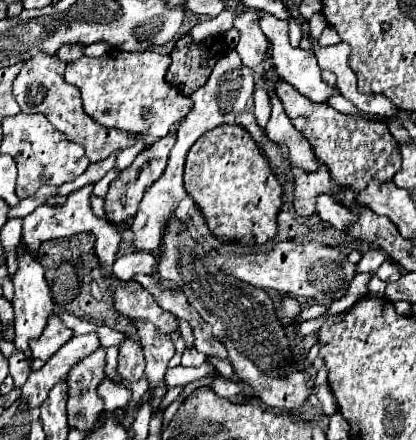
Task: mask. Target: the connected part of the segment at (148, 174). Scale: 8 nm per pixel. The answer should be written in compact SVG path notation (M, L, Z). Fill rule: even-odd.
M178 124L170 128L168 136L160 138L158 142L154 142L148 150L142 150L136 156L136 160L126 170L122 170L120 176L110 184L110 190L106 194L106 206L104 206L106 208L106 216L108 216L110 222L116 222L118 224L118 222L124 222L124 220L132 220L132 216L138 210L138 204L142 200L142 192L146 188L150 188L150 184L154 184L154 180L158 180L162 176L164 168L166 168L168 154L172 150L174 142L176 142L176 130L178 130Z

